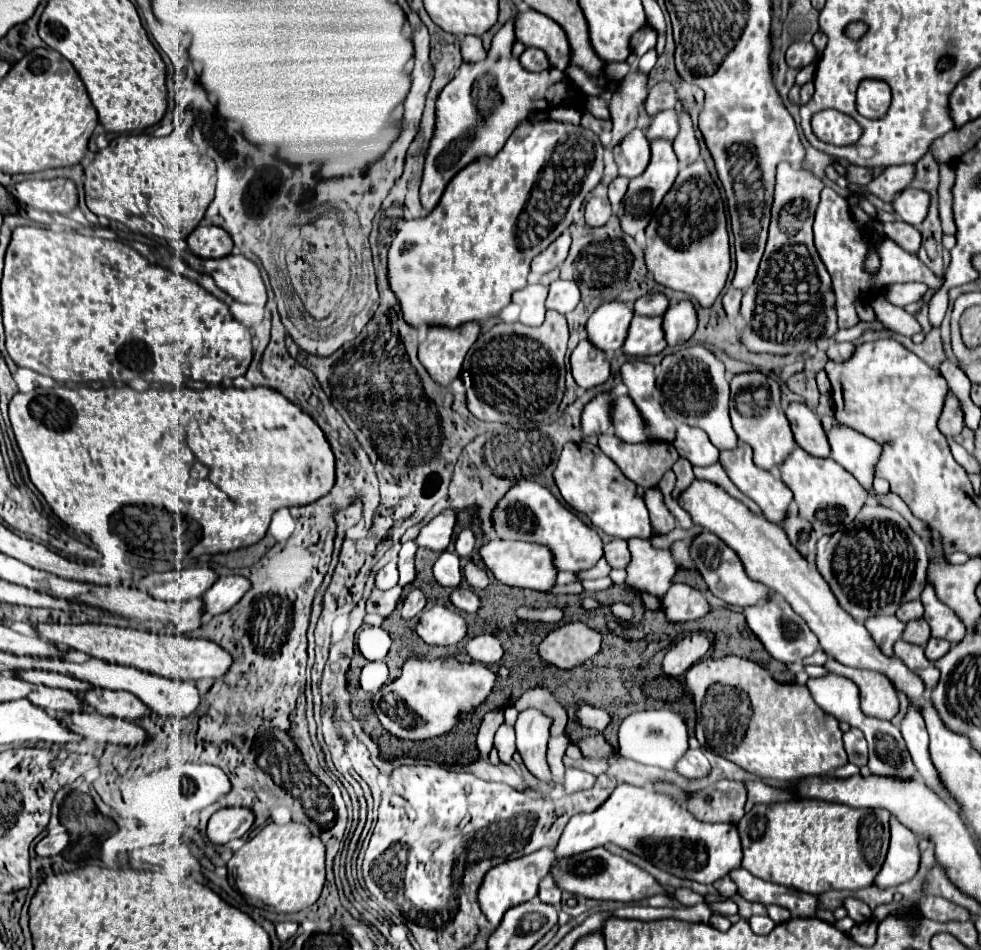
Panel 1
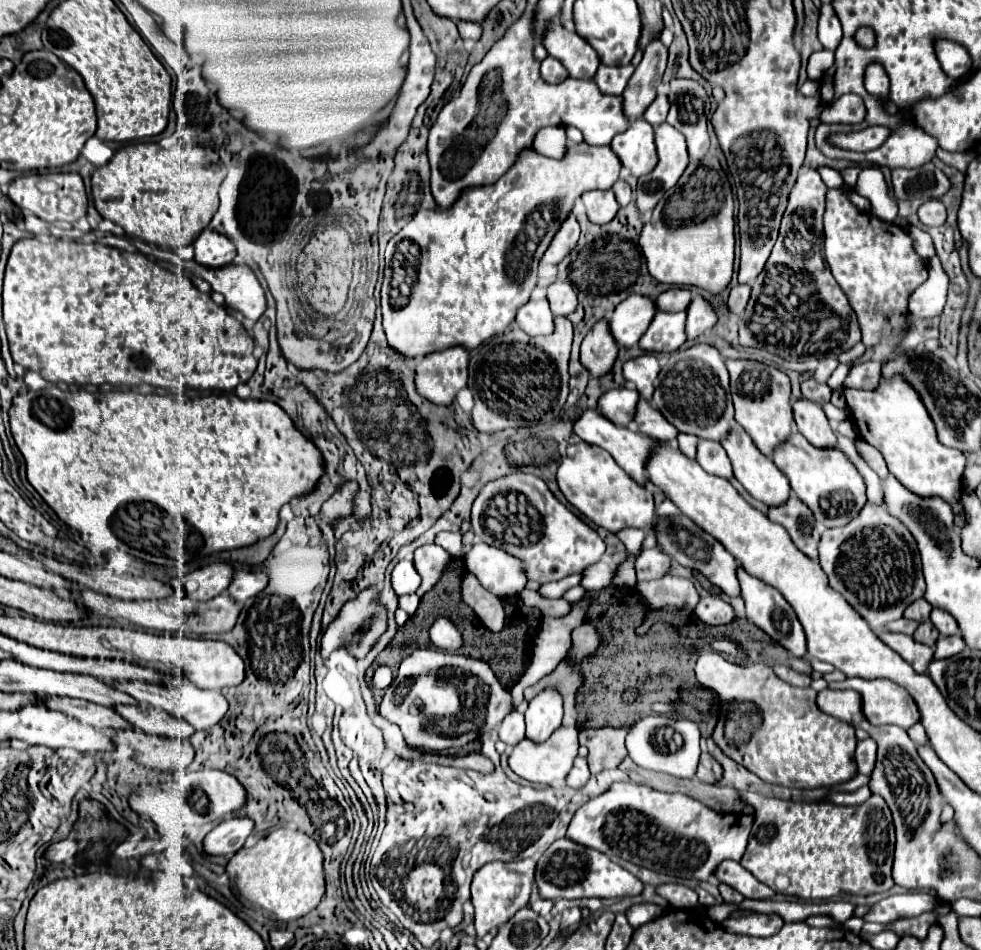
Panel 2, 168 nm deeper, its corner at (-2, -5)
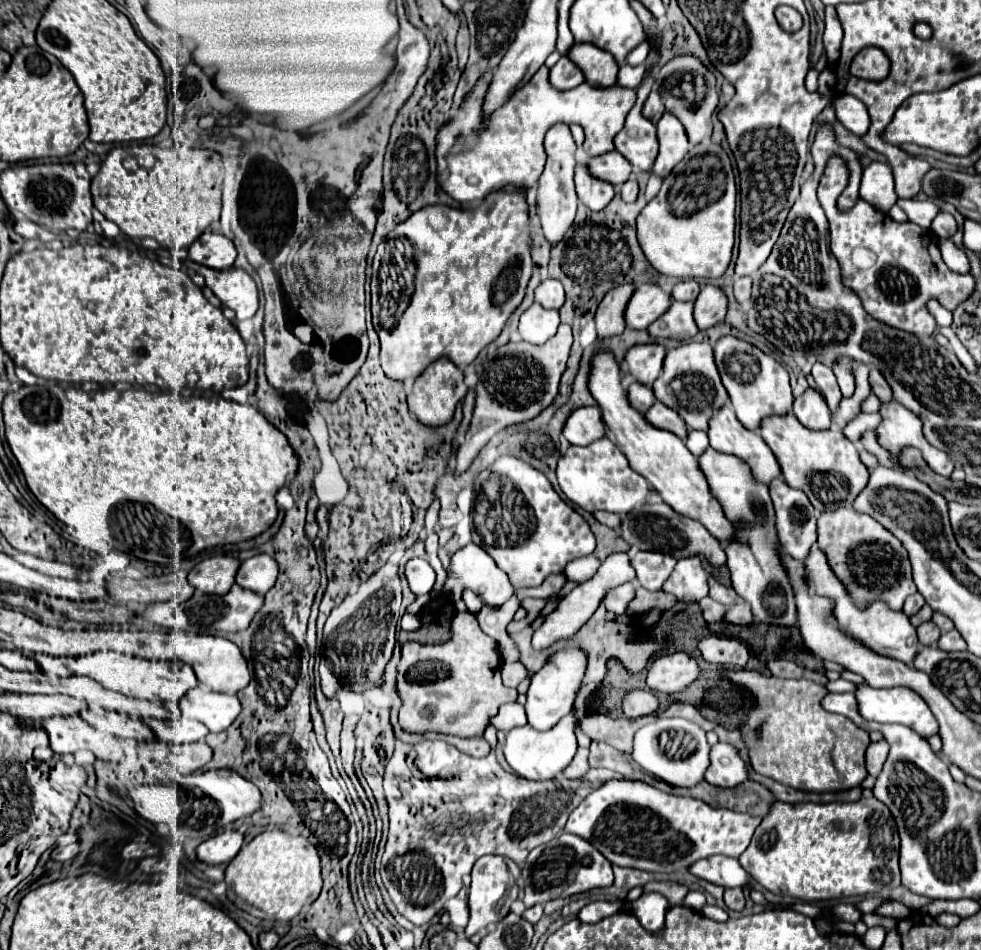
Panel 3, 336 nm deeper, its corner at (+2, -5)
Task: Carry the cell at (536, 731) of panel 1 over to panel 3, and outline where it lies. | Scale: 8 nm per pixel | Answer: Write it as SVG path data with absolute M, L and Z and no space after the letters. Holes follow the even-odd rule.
M568 649L568 651L558 651L554 653L548 663L532 677L530 689L528 689L528 701L526 701L526 715L528 723L538 729L538 731L548 731L552 729L564 715L570 713L572 703L576 699L576 691L580 687L580 681L584 677L586 669L586 653Z

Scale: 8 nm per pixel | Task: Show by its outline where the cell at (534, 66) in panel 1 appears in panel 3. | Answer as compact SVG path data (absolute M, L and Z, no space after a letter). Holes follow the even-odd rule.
M560 57L560 61L550 69L550 83L554 89L572 89L584 81L584 75L568 57Z

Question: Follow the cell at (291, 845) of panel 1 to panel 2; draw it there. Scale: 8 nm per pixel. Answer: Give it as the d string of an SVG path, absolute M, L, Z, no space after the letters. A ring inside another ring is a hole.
M276 829L252 847L242 847L228 863L226 873L234 875L240 895L274 913L278 921L294 921L310 913L324 897L322 851L318 843L300 831Z

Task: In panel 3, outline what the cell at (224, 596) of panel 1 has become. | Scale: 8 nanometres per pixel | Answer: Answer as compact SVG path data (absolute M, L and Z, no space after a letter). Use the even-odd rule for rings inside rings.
M256 555L240 565L236 573L236 583L248 591L264 595L276 583L276 575L276 561L268 555Z

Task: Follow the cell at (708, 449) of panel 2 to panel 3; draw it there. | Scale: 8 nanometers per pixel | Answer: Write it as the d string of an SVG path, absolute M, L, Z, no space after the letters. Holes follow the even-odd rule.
M708 447L698 457L702 473L708 477L710 489L718 501L724 505L726 517L730 521L744 521L742 531L738 533L736 541L728 543L728 569L734 591L752 607L754 623L770 623L780 627L794 627L796 625L796 605L794 593L784 573L784 567L778 559L778 537L774 529L774 509L768 495L768 487L754 481L750 469L740 461L726 453L720 453Z

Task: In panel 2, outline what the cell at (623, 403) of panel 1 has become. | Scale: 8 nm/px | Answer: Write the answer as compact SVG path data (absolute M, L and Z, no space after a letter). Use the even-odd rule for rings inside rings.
M640 399L638 403L638 411L634 421L638 423L640 431L652 439L660 439L660 441L676 441L678 437L678 429L666 421L666 417L662 417L662 413L658 409L652 409L648 401Z

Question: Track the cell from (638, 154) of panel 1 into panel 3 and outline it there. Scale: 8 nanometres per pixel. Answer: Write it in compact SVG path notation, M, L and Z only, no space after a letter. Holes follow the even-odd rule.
M651 69L644 78L644 83L638 87L638 99L632 111L626 117L622 131L614 137L616 151L622 153L634 169L648 171L658 155L658 141L656 141L656 125L642 117L642 105L650 93L654 69Z

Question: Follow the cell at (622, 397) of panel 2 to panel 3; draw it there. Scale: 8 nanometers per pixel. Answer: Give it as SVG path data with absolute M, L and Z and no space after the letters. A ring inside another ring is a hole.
M632 383L628 387L628 401L630 401L630 407L632 409L636 409L638 413L646 413L650 409L650 405L654 403L654 393L646 385Z

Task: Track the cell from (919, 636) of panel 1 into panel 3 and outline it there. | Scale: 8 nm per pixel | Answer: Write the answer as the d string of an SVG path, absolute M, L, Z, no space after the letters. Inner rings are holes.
M932 621L922 623L922 625L918 627L918 639L920 639L920 643L922 643L924 647L934 647L936 641L940 639L940 629L936 629L936 625L934 625Z

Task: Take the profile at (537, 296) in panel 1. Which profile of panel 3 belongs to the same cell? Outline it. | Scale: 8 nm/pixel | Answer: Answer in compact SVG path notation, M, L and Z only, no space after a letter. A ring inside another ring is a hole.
M534 303L530 309L526 309L520 317L520 337L528 343L542 345L548 341L560 325L560 317L556 309L544 309L540 303Z

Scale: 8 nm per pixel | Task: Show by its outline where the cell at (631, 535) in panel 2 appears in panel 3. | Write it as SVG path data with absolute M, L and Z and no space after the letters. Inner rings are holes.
M596 511L594 513L594 517L602 523L602 525L606 525L606 527L610 527L610 529L620 529L620 517L616 515L616 513L608 513L608 511Z

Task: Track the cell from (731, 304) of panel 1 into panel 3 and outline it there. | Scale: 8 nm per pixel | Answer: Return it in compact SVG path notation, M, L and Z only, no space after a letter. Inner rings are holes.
M740 277L734 281L734 297L738 303L744 303L750 297L750 287L752 287L750 277Z

